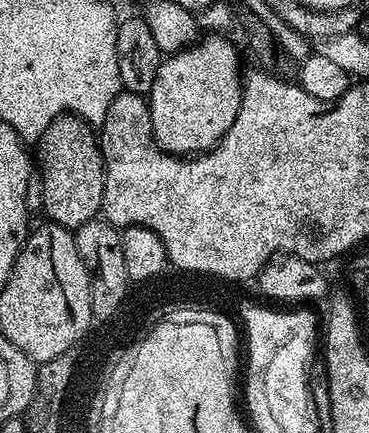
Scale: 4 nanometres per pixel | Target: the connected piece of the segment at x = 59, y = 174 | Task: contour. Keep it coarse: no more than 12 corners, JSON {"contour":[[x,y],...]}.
{"contour":[[79,116],[37,141],[43,212],[77,229],[103,207],[97,132]]}

